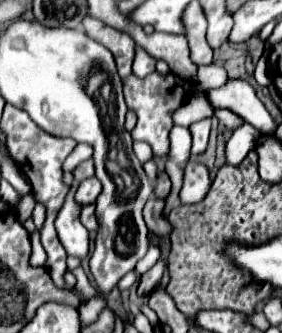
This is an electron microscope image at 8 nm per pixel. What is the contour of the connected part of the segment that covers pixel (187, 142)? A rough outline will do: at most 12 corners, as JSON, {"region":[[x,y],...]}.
{"region":[[174,125],[166,155],[172,191],[164,215],[178,203],[184,165],[190,159],[192,137],[186,127]]}

